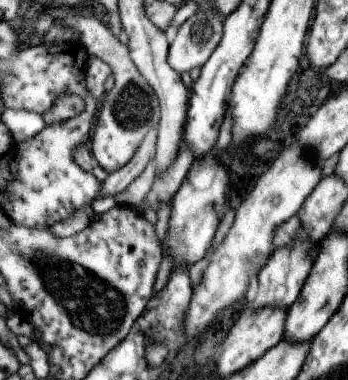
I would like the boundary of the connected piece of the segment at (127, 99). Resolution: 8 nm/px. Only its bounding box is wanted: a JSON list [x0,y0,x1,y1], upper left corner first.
[54,16,162,174]

